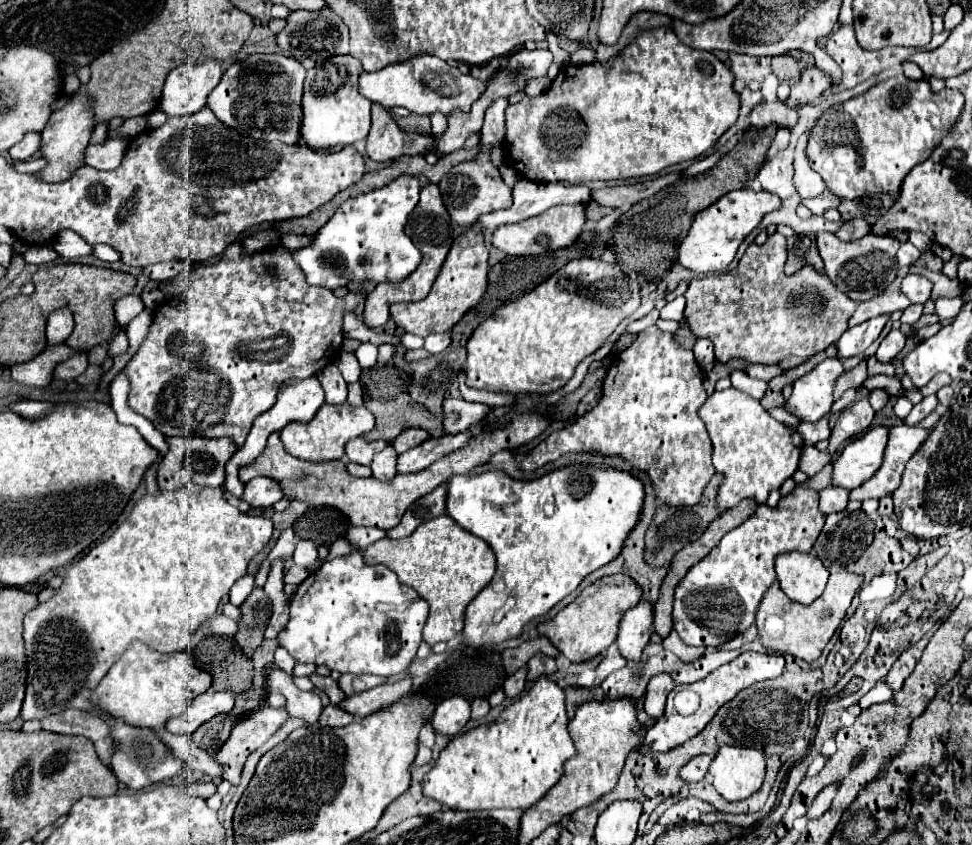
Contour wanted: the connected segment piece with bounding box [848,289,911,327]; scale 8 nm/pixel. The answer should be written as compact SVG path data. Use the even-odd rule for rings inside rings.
M901 289L895 291L885 291L865 303L859 303L857 311L853 313L853 317L849 319L849 327L854 327L875 315L883 315L883 313L893 313L893 311L901 311L907 309L911 305L909 297L905 297L905 293L901 293Z

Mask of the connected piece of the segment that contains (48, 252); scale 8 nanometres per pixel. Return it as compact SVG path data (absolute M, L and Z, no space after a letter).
M31 247L23 257L27 263L43 265L43 263L51 263L53 259L57 259L57 253L53 249L47 249L47 247Z

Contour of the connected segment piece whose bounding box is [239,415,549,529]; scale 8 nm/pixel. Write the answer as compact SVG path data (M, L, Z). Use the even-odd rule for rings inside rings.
M519 415L519 417L513 419L513 423L509 427L499 429L493 435L479 435L479 437L471 439L469 447L445 455L443 459L429 465L429 469L423 469L421 473L411 473L411 475L397 475L395 481L377 481L375 477L357 479L357 477L347 473L347 467L345 467L343 461L321 461L321 465L313 465L313 463L295 459L293 455L289 455L283 449L279 433L273 433L269 437L267 447L261 453L261 457L257 457L257 461L253 465L243 467L239 477L241 477L243 483L251 481L253 477L269 477L269 479L273 479L281 485L285 497L291 499L291 501L303 501L303 503L309 503L309 505L315 505L315 507L319 507L319 505L335 507L335 509L339 509L341 513L347 515L351 525L391 529L401 521L405 509L413 501L431 493L441 483L447 483L453 475L465 475L471 469L483 465L485 461L489 461L489 457L495 451L513 449L513 447L521 447L521 445L529 443L531 439L541 435L547 425L549 425L549 421L545 421L537 415Z

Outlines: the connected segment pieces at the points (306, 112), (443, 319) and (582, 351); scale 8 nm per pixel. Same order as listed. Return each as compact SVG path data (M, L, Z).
M335 55L325 59L323 63L315 65L307 71L305 77L305 91L303 91L303 121L301 121L301 143L313 151L325 151L337 145L353 145L369 135L371 129L371 101L365 99L357 89L357 77L361 73L359 59L351 55Z
M471 225L467 231L463 231L451 245L449 255L433 283L431 293L417 303L393 303L391 305L391 317L407 333L427 337L429 333L445 333L451 331L463 315L481 301L485 295L485 289L489 285L489 265L487 265L487 245L481 237L481 227Z
M591 257L571 261L533 291L509 301L509 305L501 305L497 313L487 317L473 331L467 341L467 385L495 393L551 393L561 389L573 377L575 367L607 343L615 327L639 307L639 289L639 277L635 273L627 275L617 265Z

